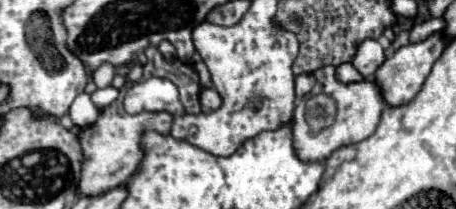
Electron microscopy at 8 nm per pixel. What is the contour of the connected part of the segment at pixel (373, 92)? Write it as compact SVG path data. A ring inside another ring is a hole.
M325 66L313 72L315 76L315 86L311 94L329 94L333 100L337 100L337 118L329 128L323 128L321 132L313 134L309 124L305 122L305 100L301 100L301 104L295 108L295 116L293 116L293 142L295 142L295 150L297 156L303 162L321 162L327 156L331 156L331 152L335 152L337 148L349 146L349 144L357 144L365 138L369 138L373 134L373 130L377 128L377 122L381 120L381 112L385 108L385 100L383 100L383 90L375 80L361 80L361 82L351 82L351 84L343 84L339 80L335 80L335 68L333 66Z

